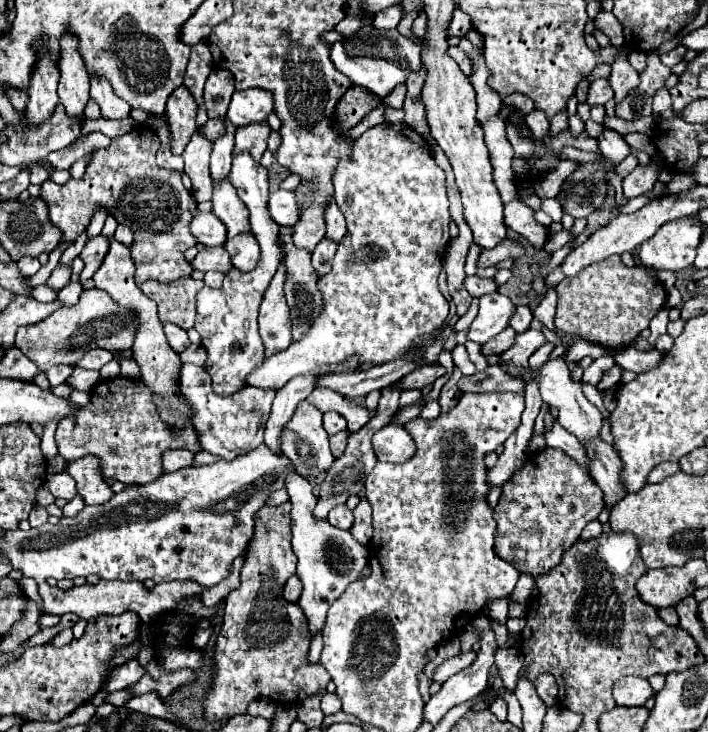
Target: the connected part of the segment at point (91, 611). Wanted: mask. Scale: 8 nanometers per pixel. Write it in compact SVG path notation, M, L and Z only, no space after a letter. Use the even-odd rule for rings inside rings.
M245 552L233 560L231 564L231 574L221 580L219 584L211 586L211 588L199 588L199 584L191 584L191 580L173 580L173 582L163 582L163 584L155 584L151 590L145 588L145 584L139 584L135 580L127 582L127 584L119 584L117 582L109 582L109 580L99 580L97 584L83 584L83 586L73 586L69 590L61 590L61 588L53 588L49 584L39 584L39 596L43 602L43 612L47 614L67 614L73 612L79 618L91 620L99 614L123 614L127 610L137 612L139 618L143 622L153 622L159 614L169 612L171 608L175 608L175 604L181 604L183 600L191 598L191 596L199 596L203 600L203 606L217 606L221 600L227 598L229 592L233 592L235 588L239 588L239 570L243 566L245 560Z

